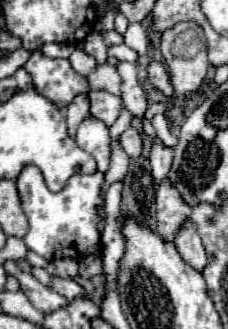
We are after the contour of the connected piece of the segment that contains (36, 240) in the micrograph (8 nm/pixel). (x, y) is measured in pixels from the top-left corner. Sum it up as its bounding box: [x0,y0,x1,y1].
[16,165,104,261]

